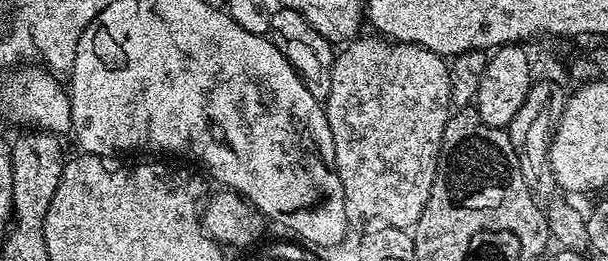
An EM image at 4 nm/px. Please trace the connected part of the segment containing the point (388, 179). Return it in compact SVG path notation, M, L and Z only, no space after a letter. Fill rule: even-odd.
M357 37L343 48L344 51L335 56L332 61L332 84L330 85L330 97L326 100L328 124L330 133L334 137L334 153L336 154L336 172L342 181L342 193L346 205L346 217L349 228L356 229L363 223L373 219L373 224L386 227L415 228L416 222L422 217L422 209L426 209L426 201L430 197L430 189L434 185L436 166L440 160L440 147L444 143L444 130L450 112L453 110L450 97L450 77L448 76L449 64L445 56L434 53L425 47L419 47L413 43L398 43L383 37L371 37L364 39Z

